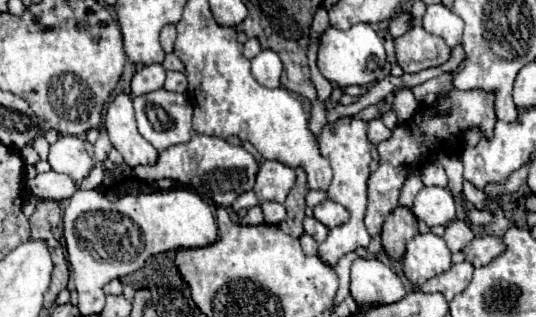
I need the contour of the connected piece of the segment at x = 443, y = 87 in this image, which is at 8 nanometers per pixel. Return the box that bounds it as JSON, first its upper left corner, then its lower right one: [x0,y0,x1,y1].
[412,74,452,106]

